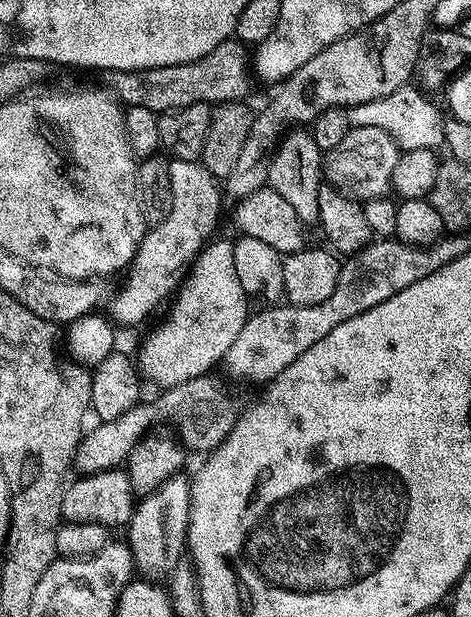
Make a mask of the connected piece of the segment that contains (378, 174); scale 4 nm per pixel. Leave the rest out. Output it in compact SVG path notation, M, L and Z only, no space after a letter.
M376 126L351 127L350 133L328 153L322 162L325 183L352 200L365 202L380 198L391 191L392 170L400 155L397 143L384 130Z

